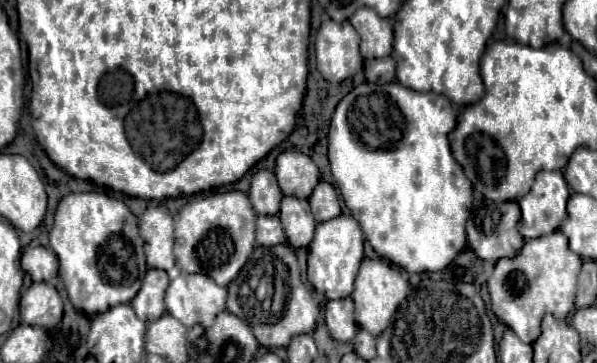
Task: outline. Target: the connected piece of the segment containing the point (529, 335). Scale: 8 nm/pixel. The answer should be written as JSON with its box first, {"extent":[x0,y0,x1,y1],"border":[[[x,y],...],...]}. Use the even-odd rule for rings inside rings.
{"extent":[487,230,581,344],"border":[[[559,230],[551,236],[527,240],[523,250],[515,258],[501,258],[495,264],[491,282],[487,280],[491,308],[499,320],[503,320],[523,342],[533,344],[541,332],[541,318],[549,312],[559,322],[565,322],[575,308],[577,276],[581,270],[581,258],[569,250],[567,236]]]}

